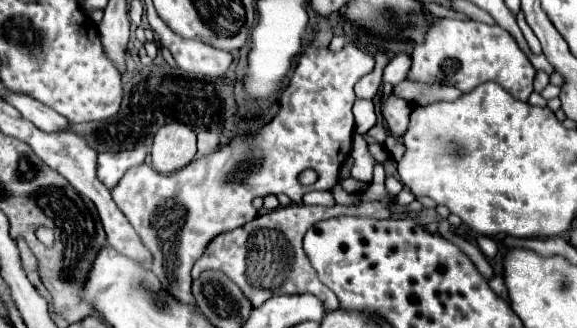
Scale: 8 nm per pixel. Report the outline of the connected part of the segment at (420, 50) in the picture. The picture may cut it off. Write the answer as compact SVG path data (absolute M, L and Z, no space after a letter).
M439 19L429 27L425 43L417 45L411 55L411 69L407 81L413 83L441 83L453 85L463 93L473 91L485 81L499 83L515 99L527 101L533 91L535 67L529 63L525 53L517 47L515 39L499 27L471 19Z

